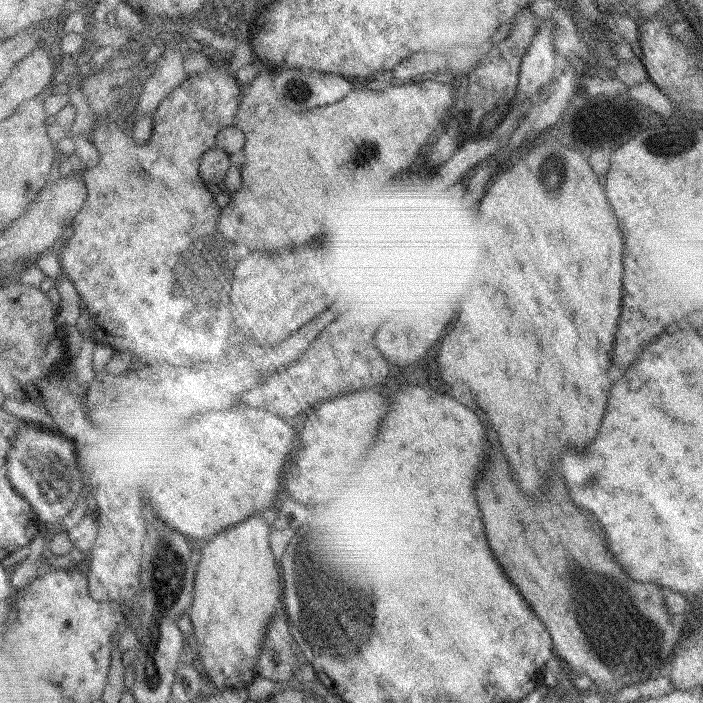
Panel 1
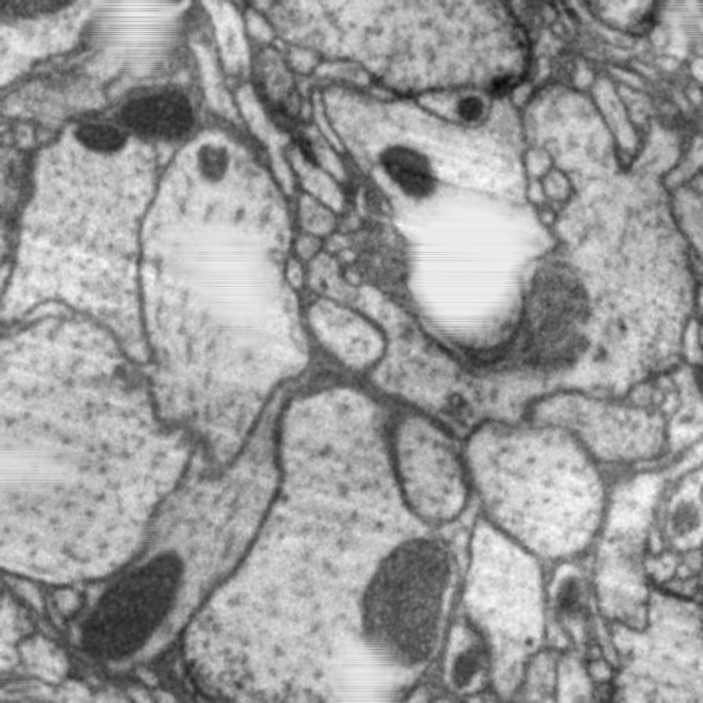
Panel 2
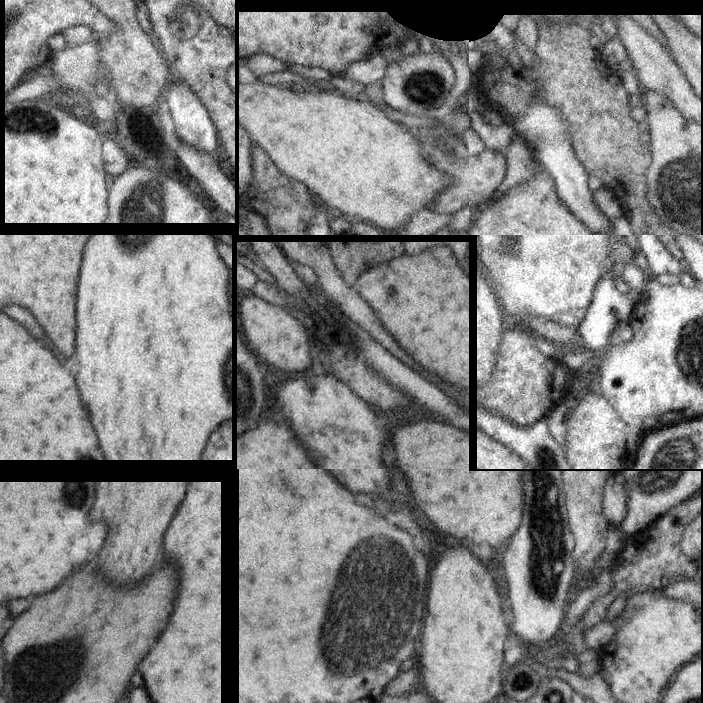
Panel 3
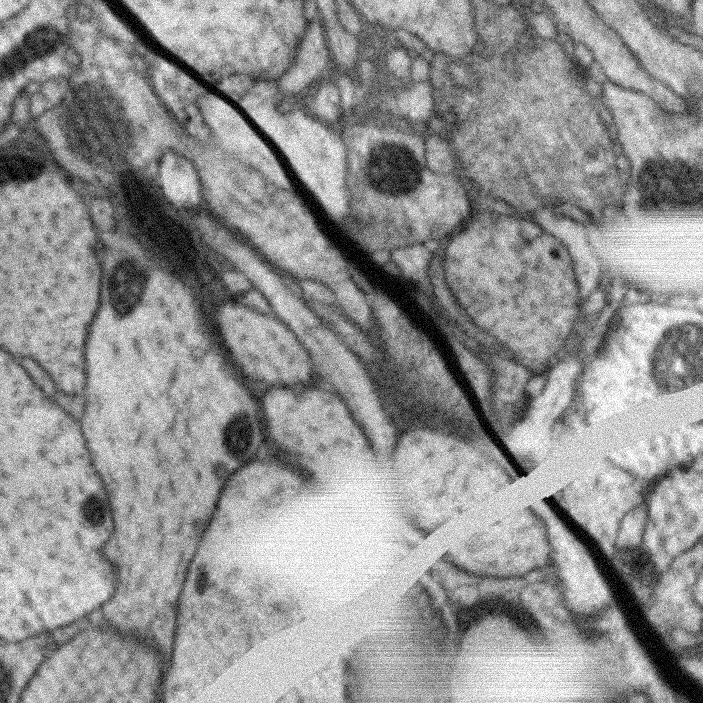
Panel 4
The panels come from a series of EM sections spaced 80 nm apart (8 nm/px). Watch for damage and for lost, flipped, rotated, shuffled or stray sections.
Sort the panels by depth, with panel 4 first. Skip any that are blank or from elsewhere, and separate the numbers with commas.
4, 3, 1, 2

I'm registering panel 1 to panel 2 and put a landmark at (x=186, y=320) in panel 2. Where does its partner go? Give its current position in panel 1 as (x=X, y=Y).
(x=570, y=322)

